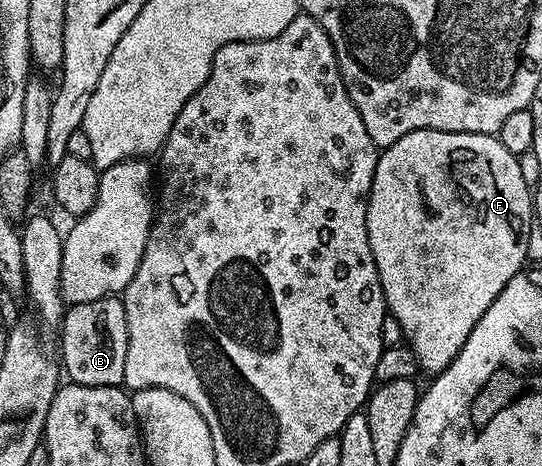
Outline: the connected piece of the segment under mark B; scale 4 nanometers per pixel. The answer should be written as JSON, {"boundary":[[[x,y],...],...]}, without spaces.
{"boundary":[[[108,296],[99,298],[95,302],[70,304],[65,309],[65,317],[61,319],[59,331],[61,331],[59,360],[63,365],[64,375],[66,372],[72,383],[83,386],[111,386],[112,388],[124,385],[123,362],[127,362],[127,314],[124,299]]]}

